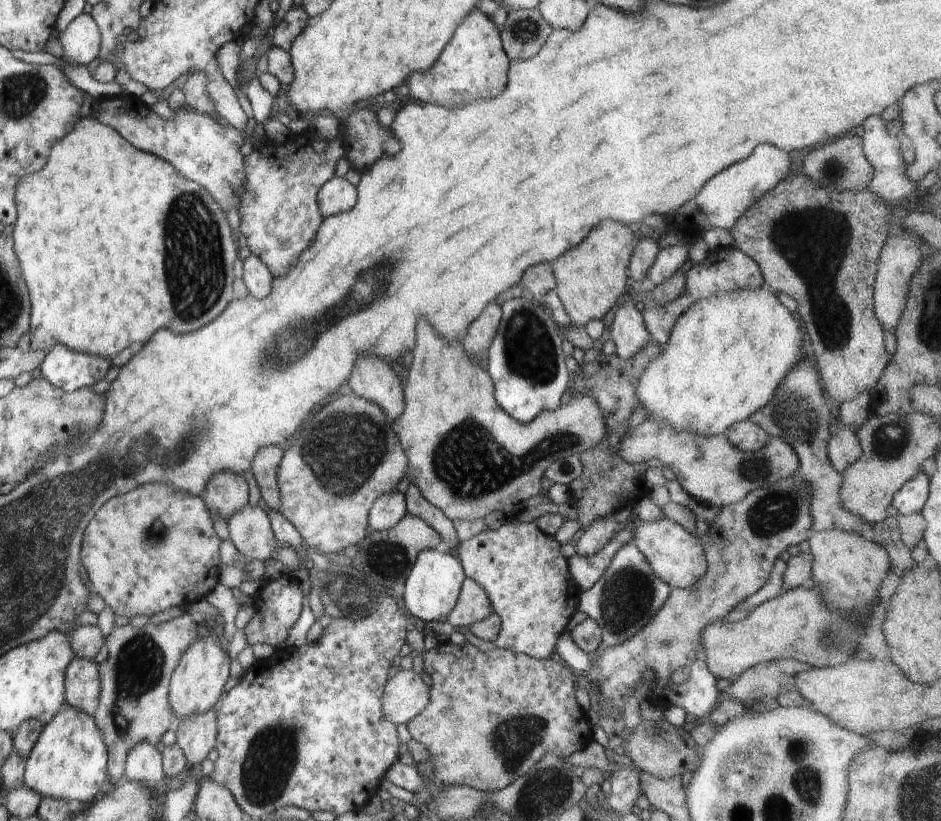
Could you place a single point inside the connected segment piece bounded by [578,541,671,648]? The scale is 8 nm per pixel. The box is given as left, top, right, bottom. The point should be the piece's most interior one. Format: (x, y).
(629, 594)

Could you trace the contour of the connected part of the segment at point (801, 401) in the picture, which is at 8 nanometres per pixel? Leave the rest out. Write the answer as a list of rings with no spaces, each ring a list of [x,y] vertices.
[[[800,360],[782,384],[774,390],[772,398],[764,408],[760,408],[750,420],[761,426],[771,437],[778,437],[790,444],[800,460],[798,474],[806,484],[810,484],[811,532],[826,532],[830,528],[840,528],[846,532],[863,534],[872,524],[866,523],[858,514],[852,514],[842,508],[840,488],[842,476],[832,466],[827,454],[828,442],[833,430],[829,430],[834,421],[830,408],[823,395],[822,384],[816,364],[810,360]]]

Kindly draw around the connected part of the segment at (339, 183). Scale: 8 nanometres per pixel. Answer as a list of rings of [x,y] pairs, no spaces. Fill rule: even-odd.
[[[332,177],[318,191],[318,208],[324,219],[346,213],[354,208],[358,198],[356,186],[344,177]]]

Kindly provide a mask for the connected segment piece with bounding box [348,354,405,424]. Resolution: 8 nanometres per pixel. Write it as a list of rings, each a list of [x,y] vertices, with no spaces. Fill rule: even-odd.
[[[362,354],[352,368],[348,384],[358,398],[378,404],[390,424],[400,418],[405,407],[402,382],[387,360]]]

